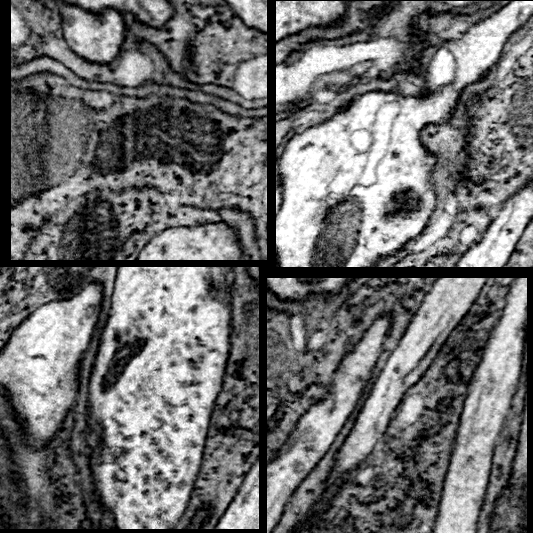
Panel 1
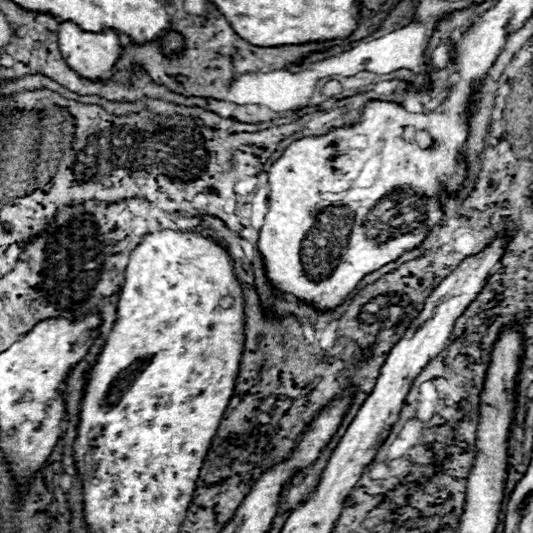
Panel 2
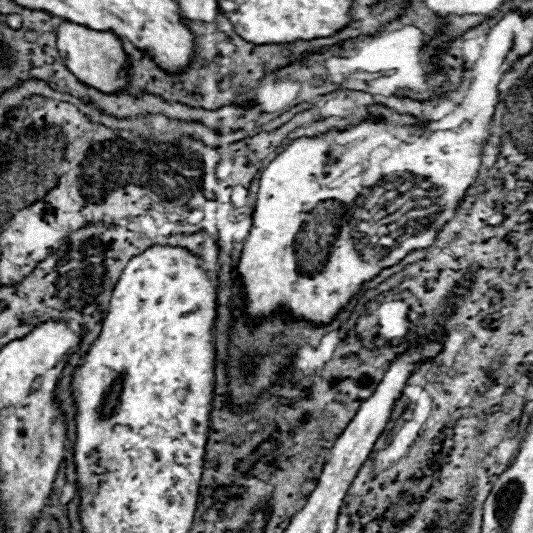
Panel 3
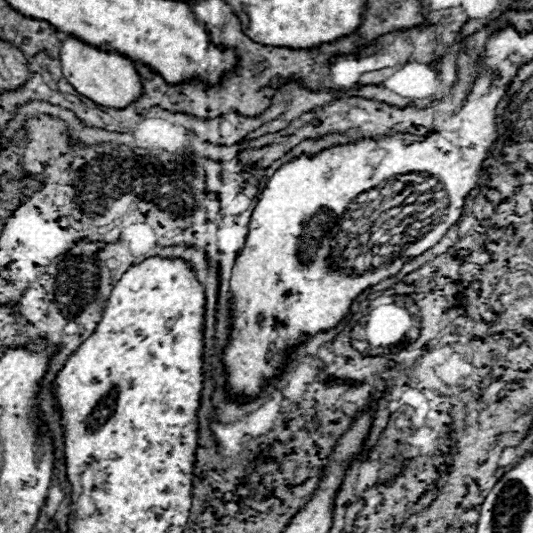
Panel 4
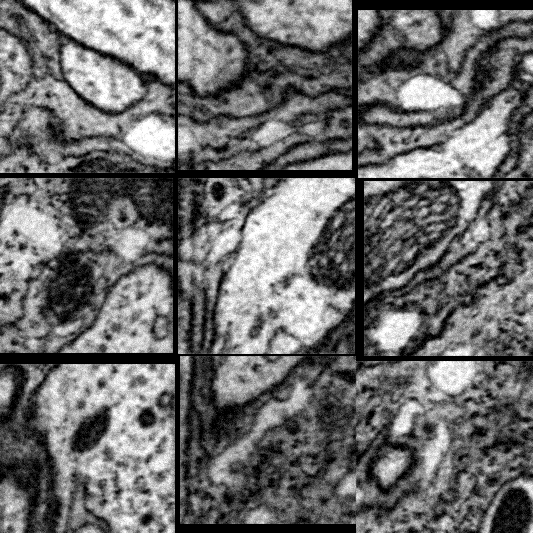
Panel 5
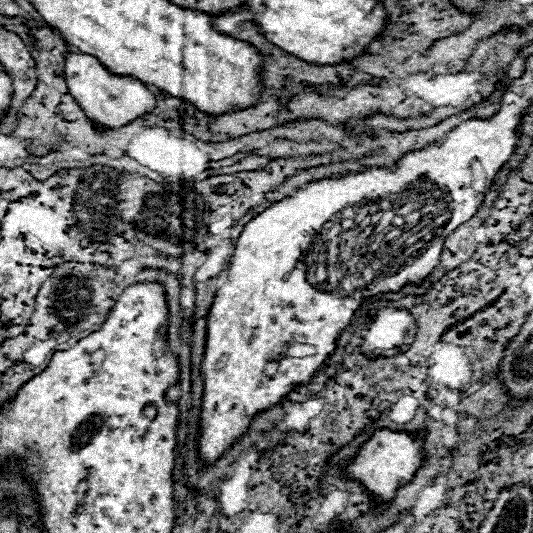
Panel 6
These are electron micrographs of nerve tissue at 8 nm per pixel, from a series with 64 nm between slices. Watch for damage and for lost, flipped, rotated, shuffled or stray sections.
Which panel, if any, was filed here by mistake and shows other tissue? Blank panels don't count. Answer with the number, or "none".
none

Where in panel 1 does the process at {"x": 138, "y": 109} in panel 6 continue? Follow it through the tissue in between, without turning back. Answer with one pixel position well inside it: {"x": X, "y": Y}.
{"x": 97, "y": 42}

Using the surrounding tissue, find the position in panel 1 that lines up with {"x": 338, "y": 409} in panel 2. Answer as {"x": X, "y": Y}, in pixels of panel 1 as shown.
{"x": 329, "y": 420}

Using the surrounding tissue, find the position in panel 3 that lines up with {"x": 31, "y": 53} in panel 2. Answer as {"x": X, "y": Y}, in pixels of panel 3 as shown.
{"x": 26, "y": 44}

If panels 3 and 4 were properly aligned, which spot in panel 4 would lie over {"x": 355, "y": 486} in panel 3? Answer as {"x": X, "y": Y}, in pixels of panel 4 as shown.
{"x": 355, "y": 483}

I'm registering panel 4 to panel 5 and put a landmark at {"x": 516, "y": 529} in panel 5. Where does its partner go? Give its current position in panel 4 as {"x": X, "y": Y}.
{"x": 515, "y": 524}

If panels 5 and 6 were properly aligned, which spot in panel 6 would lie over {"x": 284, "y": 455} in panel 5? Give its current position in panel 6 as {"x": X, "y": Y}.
{"x": 282, "y": 464}

